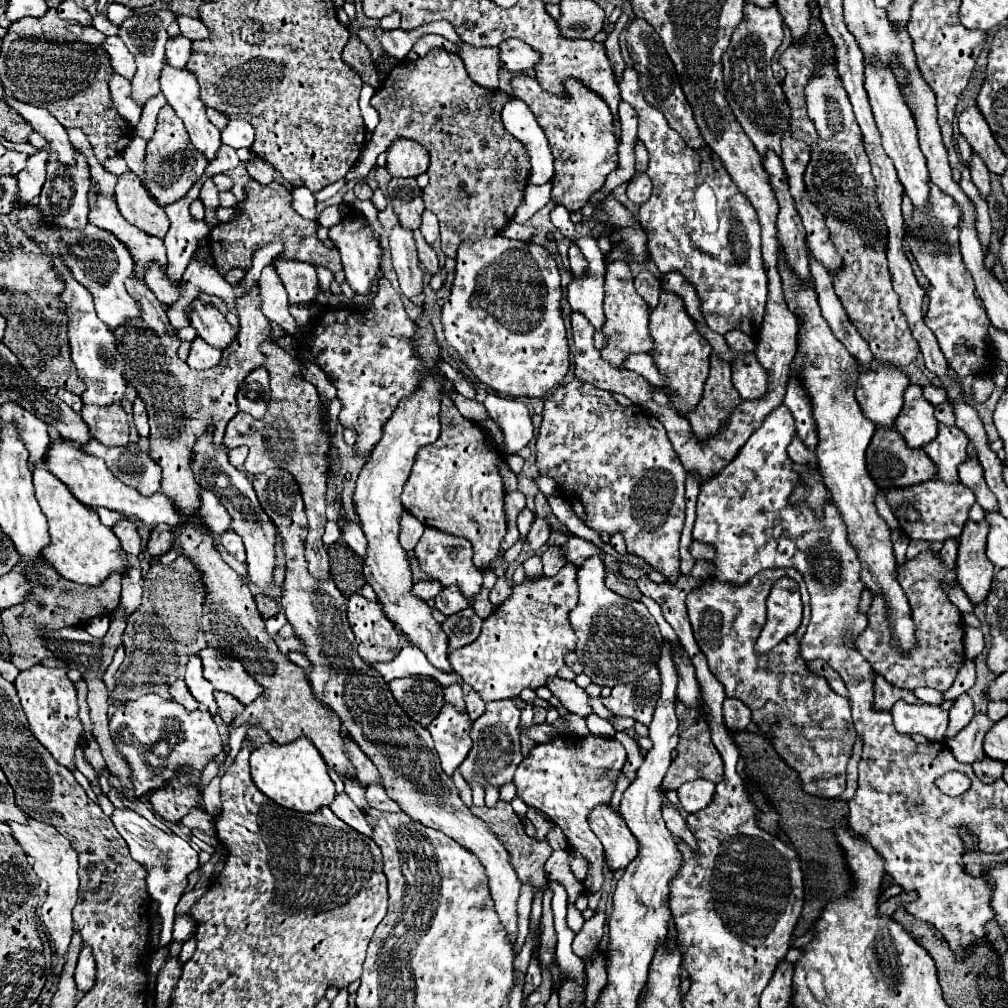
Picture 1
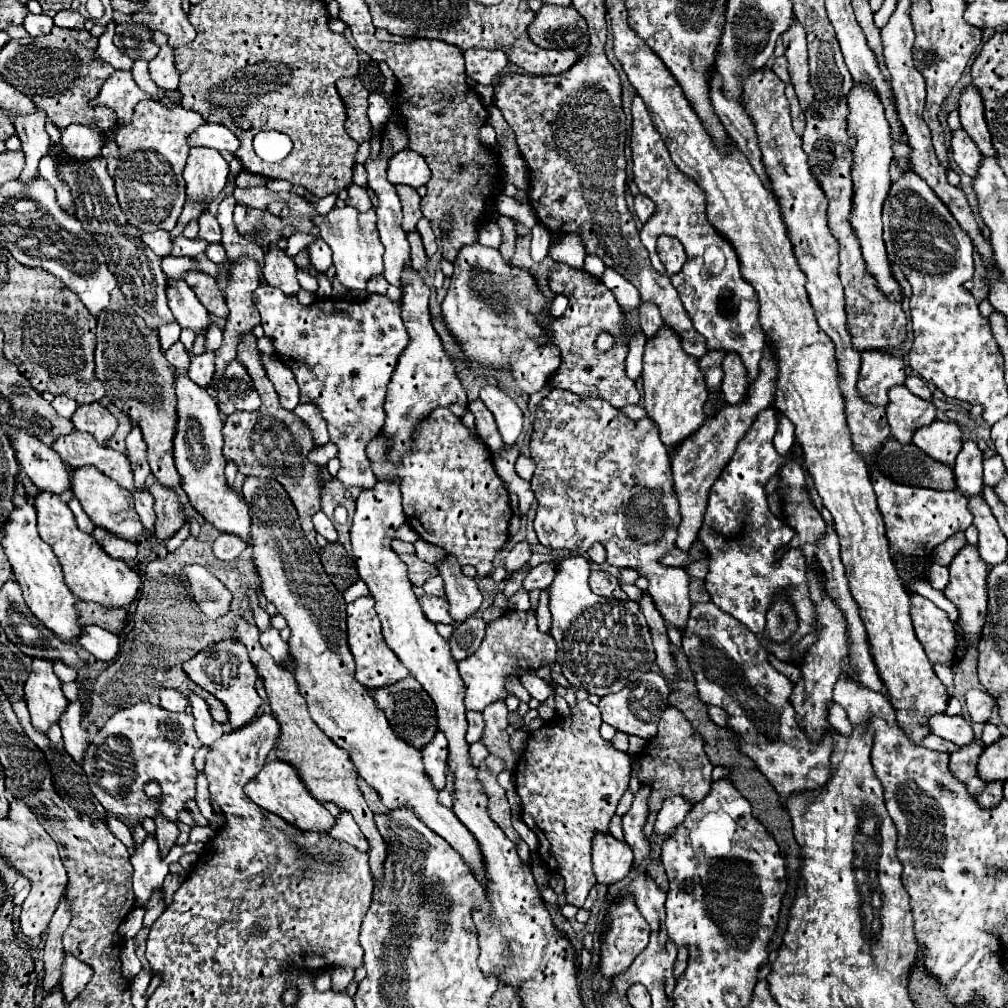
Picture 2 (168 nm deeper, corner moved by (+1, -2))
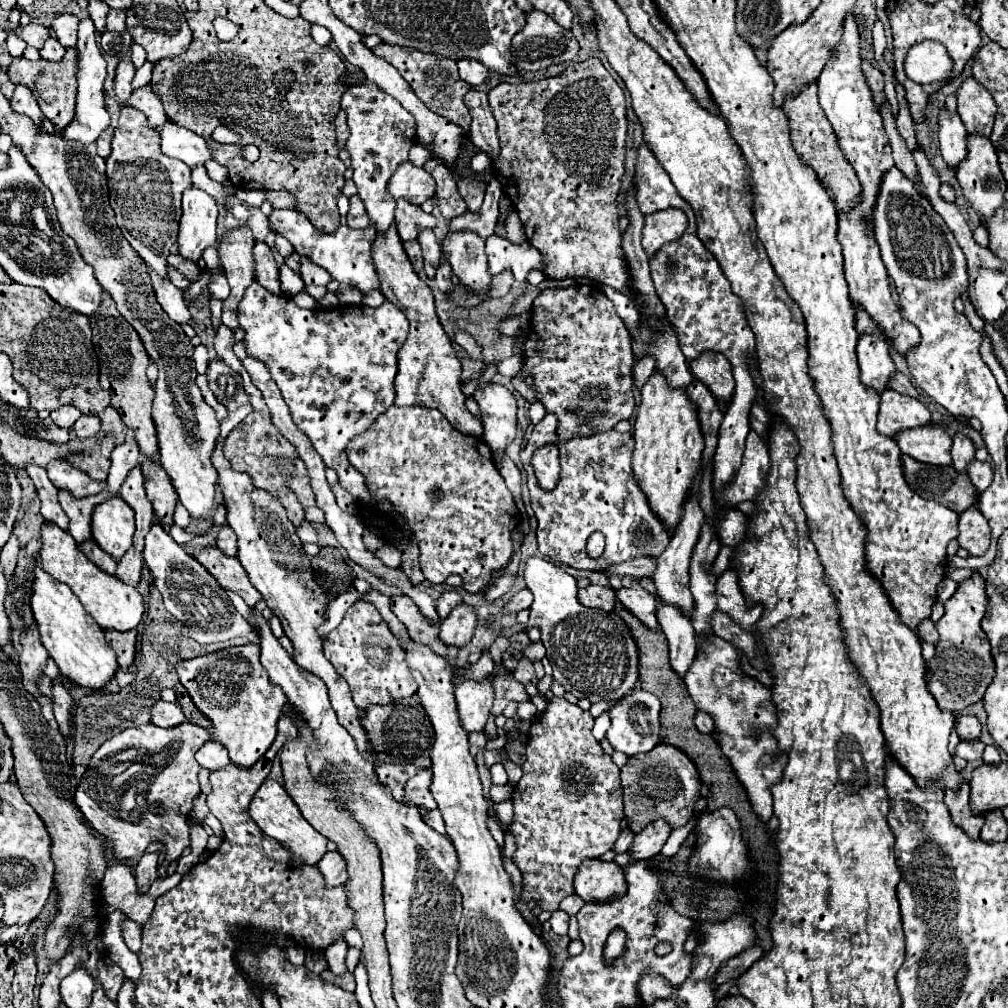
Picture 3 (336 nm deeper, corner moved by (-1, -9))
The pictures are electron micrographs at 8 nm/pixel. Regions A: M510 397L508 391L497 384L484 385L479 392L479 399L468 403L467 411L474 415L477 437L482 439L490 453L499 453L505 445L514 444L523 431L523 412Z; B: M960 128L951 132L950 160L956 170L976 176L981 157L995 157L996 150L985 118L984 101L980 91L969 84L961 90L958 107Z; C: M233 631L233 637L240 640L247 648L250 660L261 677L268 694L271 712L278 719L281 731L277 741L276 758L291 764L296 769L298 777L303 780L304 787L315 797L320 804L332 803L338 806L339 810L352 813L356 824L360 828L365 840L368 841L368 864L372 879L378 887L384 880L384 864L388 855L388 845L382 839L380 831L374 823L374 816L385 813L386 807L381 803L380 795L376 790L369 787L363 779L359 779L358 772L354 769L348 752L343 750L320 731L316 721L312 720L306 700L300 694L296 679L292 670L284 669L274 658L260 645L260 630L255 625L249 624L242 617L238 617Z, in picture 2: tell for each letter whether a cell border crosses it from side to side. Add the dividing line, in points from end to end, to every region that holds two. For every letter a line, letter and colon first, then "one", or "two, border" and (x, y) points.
A: two, border (478, 399), (493, 415), (497, 432), (505, 444)
B: two, border (960, 127), (969, 135), (983, 156)
C: two, border (359, 779), (356, 782), (357, 786), (367, 807), (374, 815)

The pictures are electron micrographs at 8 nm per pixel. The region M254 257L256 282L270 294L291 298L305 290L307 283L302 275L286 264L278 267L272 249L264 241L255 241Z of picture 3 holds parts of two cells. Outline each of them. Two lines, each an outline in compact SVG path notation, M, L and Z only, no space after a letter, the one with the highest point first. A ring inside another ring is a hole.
M255 241L255 279L259 286L264 287L270 294L283 295L280 283L280 267L274 259L272 249L264 241Z
M286 264L280 266L280 283L282 291L290 298L304 291L307 286L307 283L304 283L304 279L302 279L302 275L290 269Z

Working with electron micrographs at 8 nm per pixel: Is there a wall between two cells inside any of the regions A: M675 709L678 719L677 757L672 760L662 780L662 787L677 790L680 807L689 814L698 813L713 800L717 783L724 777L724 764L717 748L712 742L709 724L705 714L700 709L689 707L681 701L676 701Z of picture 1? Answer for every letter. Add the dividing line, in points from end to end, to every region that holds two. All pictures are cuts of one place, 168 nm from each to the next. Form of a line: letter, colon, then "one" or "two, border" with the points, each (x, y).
A: two, border (716, 783), (703, 777), (697, 777), (686, 781), (677, 790)

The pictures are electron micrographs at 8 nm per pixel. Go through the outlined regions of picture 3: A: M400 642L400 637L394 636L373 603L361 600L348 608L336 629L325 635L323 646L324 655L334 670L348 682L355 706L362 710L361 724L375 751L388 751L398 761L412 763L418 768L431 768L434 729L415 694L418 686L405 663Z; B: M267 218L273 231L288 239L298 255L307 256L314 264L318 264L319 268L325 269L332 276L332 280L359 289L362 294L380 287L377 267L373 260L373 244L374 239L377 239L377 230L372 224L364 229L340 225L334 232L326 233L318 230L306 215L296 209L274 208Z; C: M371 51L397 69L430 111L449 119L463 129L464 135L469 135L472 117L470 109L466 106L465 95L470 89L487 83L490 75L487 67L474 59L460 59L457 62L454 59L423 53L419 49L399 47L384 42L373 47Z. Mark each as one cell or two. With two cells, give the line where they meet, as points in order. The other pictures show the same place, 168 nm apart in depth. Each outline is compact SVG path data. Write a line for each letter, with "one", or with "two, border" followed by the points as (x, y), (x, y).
A: two, border (415, 694), (386, 704), (372, 703), (362, 711)
B: one
C: two, border (457, 62), (458, 74), (473, 87)

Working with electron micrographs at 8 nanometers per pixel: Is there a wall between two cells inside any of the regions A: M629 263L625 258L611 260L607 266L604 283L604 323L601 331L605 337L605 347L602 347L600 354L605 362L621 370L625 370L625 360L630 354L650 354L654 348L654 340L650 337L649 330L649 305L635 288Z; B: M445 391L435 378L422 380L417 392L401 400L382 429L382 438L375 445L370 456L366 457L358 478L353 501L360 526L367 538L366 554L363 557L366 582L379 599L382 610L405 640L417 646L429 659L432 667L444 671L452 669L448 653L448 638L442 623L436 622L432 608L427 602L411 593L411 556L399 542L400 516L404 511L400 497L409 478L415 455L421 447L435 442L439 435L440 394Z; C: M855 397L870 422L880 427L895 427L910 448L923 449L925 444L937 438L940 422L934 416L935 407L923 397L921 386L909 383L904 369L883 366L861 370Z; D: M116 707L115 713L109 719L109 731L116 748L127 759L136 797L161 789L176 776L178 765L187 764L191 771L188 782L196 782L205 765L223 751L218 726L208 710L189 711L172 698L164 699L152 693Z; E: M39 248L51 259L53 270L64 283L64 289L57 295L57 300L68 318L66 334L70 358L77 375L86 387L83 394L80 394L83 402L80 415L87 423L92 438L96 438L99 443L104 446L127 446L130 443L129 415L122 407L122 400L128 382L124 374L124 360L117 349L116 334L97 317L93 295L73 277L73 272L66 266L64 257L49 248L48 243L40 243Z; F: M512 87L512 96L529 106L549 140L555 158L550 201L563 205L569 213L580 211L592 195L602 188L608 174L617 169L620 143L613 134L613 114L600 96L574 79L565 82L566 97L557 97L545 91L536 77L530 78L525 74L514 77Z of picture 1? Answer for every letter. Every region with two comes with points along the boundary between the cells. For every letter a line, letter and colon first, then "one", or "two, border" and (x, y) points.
A: one
B: one
C: two, border (909, 383), (904, 390), (903, 405), (894, 421), (894, 426)
D: one
E: two, border (121, 403), (113, 402), (104, 407), (83, 405)
F: one

